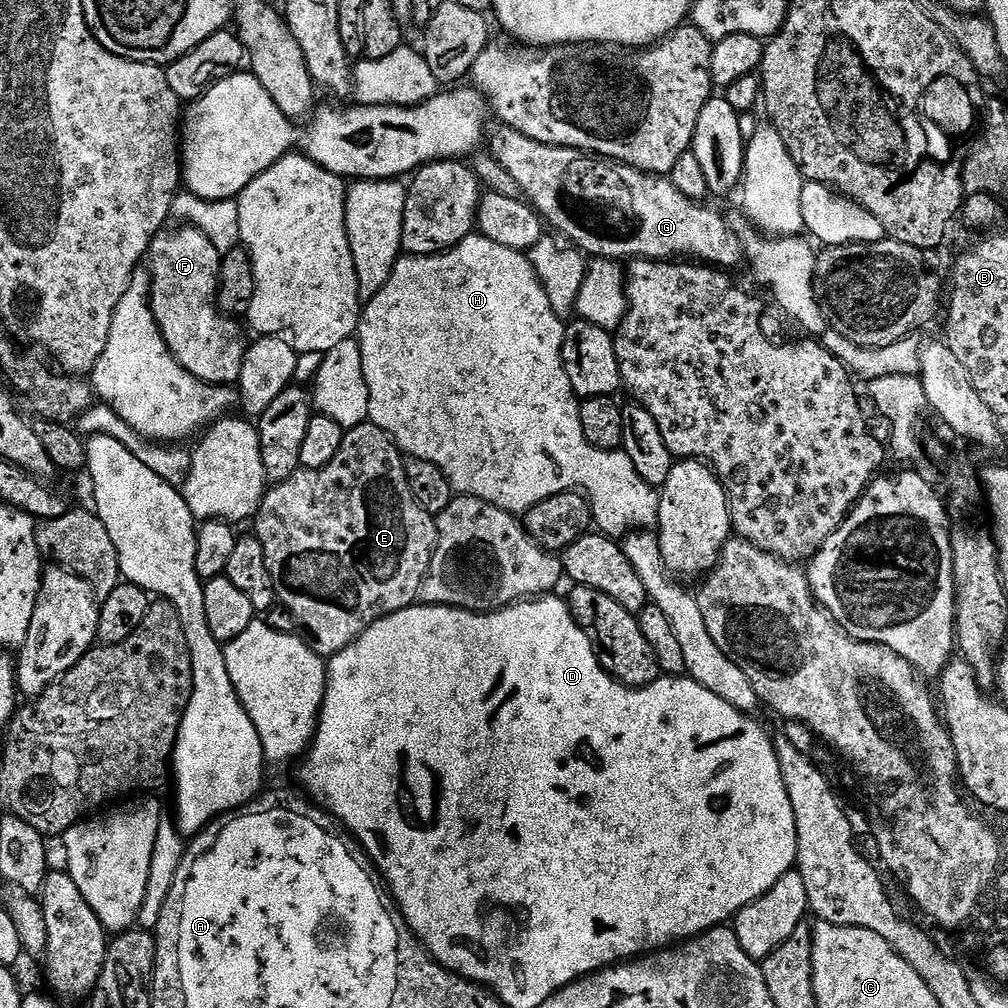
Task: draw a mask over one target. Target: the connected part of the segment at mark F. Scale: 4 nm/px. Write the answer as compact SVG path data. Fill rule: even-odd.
M180 226L177 232L168 231L164 230L153 236L152 246L146 257L146 268L150 273L150 307L162 338L173 358L194 378L207 384L235 385L242 372L246 341L244 342L243 330L236 325L239 323L233 317L225 316L216 307L222 253L197 228Z

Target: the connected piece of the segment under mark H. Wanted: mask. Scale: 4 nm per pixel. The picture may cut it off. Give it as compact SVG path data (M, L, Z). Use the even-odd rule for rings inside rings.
M473 234L447 252L435 252L433 256L401 255L392 267L386 286L382 286L382 290L378 290L378 294L374 294L374 298L363 305L360 313L358 343L362 350L362 374L366 374L366 390L370 390L368 420L384 431L405 457L413 456L434 462L434 466L446 474L459 495L473 496L507 512L523 514L558 492L579 490L588 497L595 527L603 535L623 538L633 530L651 529L658 521L660 492L639 476L638 470L634 470L634 462L630 462L623 450L598 450L598 446L586 442L586 434L582 434L580 400L570 386L570 378L566 378L562 358L565 327L565 321L550 306L546 290L531 259L518 250L510 250L510 246L498 246L498 242L490 242L490 238Z

